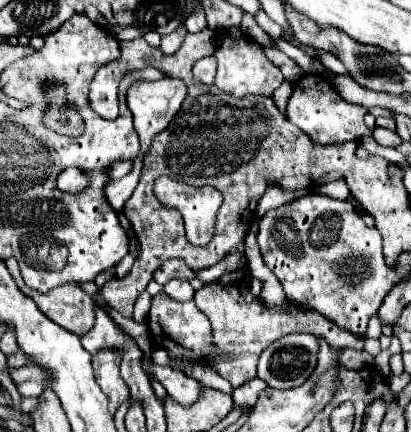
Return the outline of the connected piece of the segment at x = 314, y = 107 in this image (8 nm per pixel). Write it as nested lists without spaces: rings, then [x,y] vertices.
[[[303,75],[295,83],[295,91],[287,103],[289,121],[293,121],[313,141],[353,141],[371,135],[371,129],[367,129],[363,123],[365,113],[365,107],[345,101],[329,83],[329,79],[321,75]]]

